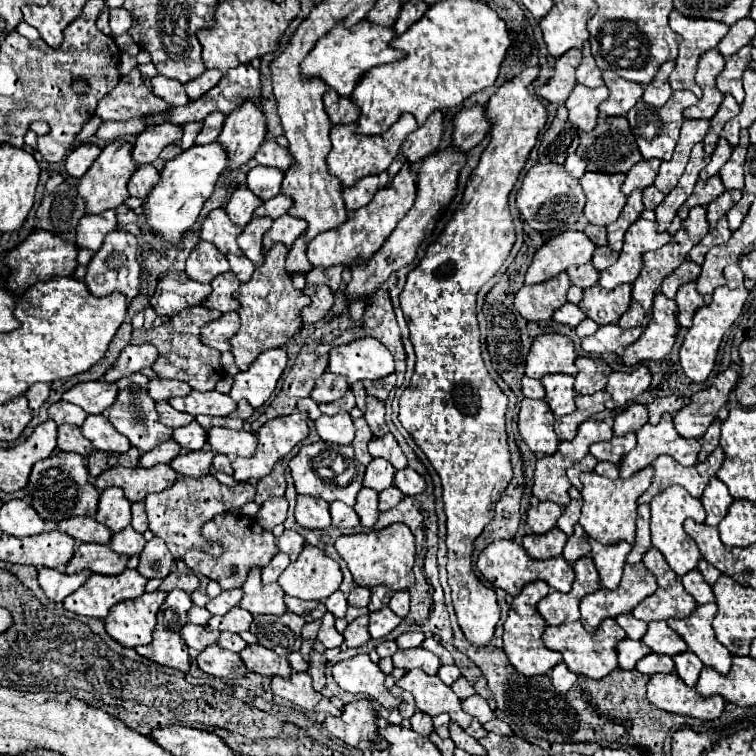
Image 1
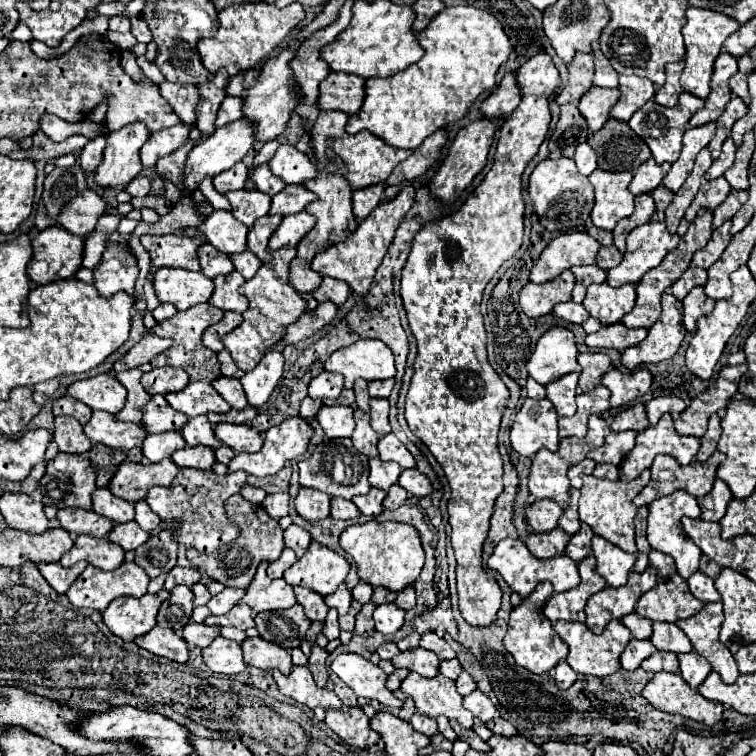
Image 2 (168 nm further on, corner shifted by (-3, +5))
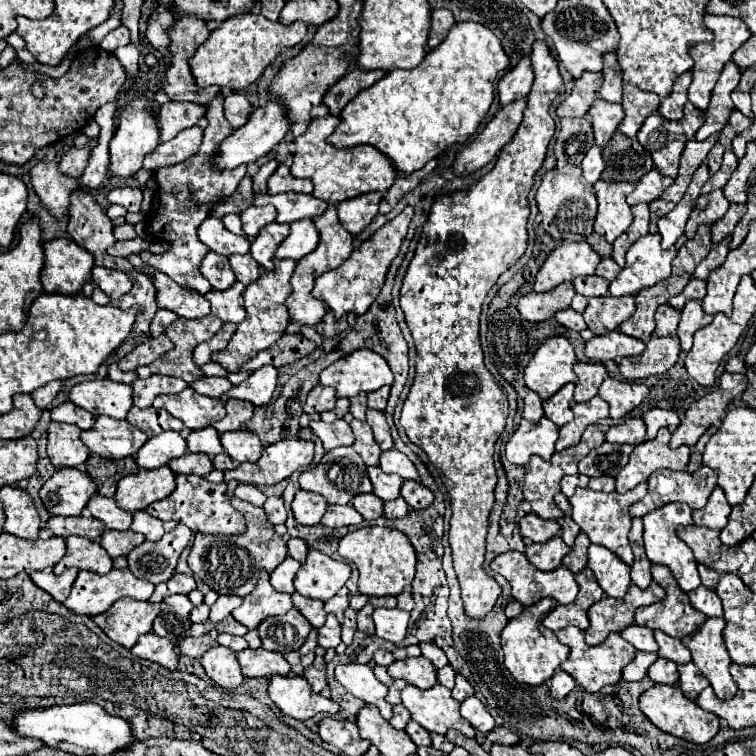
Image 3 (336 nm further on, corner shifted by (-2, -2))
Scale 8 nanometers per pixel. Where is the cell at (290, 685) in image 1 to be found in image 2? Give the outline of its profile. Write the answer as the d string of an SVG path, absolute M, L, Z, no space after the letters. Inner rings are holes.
M294 666L288 676L284 676L280 672L272 672L272 676L278 684L278 690L284 696L296 700L298 704L304 704L308 708L322 706L324 710L328 710L328 708L338 710L342 706L340 698L334 692L316 686L316 682L306 666Z

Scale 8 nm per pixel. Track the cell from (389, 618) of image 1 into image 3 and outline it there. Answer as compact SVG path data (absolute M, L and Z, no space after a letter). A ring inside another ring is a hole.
M375 609L373 621L377 627L377 635L385 641L391 643L401 643L405 633L407 633L407 623L409 623L409 613L401 609Z

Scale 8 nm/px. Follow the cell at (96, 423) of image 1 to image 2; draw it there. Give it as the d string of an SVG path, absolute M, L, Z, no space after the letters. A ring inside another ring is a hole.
M94 410L92 420L84 426L84 434L92 440L92 444L104 444L118 450L130 450L134 446L140 448L146 438L142 426L120 422L104 410Z

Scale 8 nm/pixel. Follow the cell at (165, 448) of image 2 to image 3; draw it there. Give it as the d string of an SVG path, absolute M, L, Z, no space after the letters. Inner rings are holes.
M167 431L167 433L151 437L139 449L135 461L141 469L157 469L157 467L167 465L171 459L181 457L185 453L187 453L185 439L175 431Z

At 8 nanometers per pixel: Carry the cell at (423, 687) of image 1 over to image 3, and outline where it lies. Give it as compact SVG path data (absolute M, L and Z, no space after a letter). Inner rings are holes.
M441 683L425 691L407 685L401 691L401 703L409 709L413 721L427 731L447 733L447 729L457 729L465 737L475 737L475 729L459 713L459 701L455 701L451 691Z

